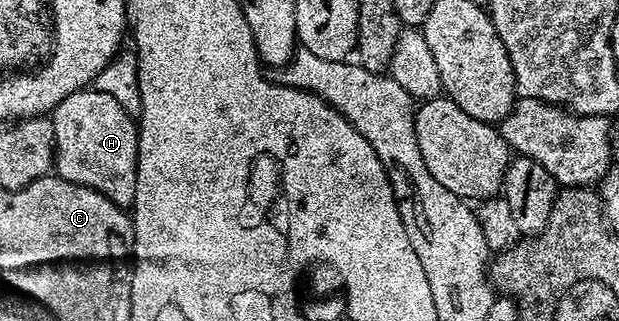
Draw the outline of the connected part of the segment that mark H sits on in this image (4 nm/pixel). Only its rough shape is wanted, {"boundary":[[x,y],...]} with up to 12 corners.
{"boundary":[[95,90],[50,119],[55,175],[131,206],[137,121]]}

